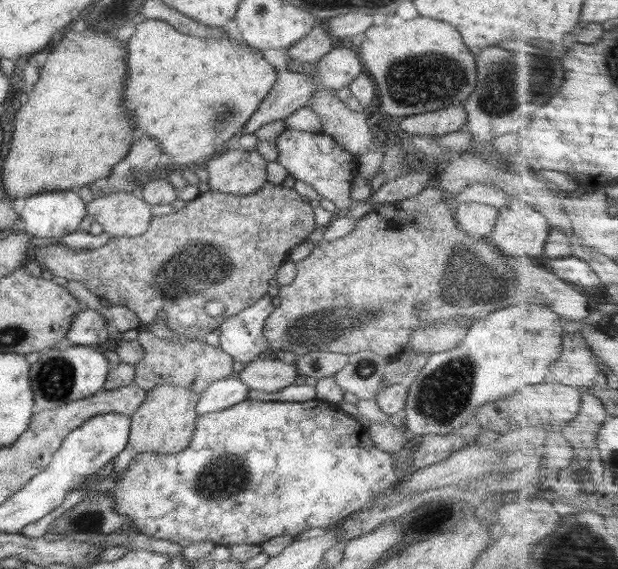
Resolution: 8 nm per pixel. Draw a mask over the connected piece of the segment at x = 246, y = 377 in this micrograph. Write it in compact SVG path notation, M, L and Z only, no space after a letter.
M273 357L267 360L255 359L246 364L239 372L242 380L250 390L262 392L278 392L295 382L297 369L294 364L286 364Z

